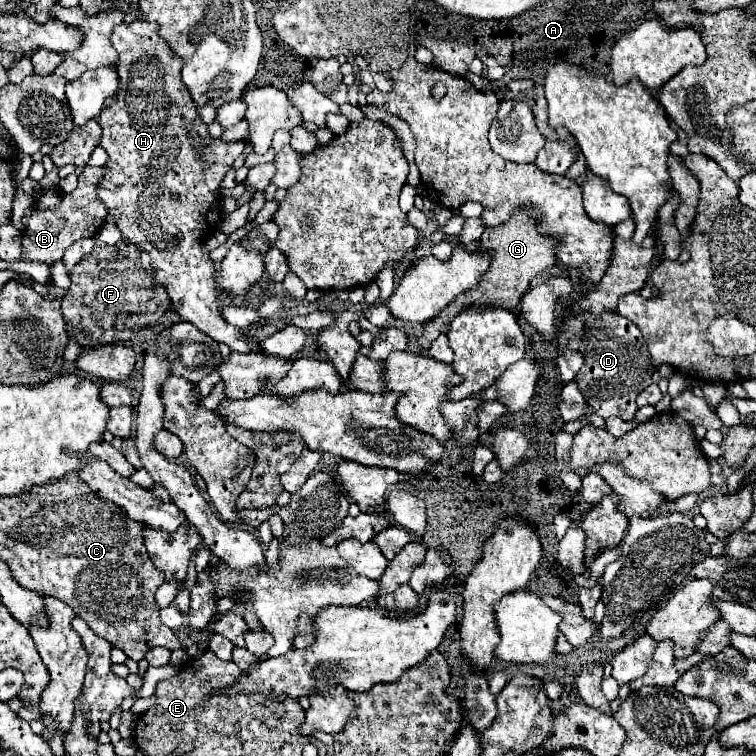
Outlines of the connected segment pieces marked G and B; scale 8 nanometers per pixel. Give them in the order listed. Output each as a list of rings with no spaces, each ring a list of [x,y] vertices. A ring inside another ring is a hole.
[[[522,210],[522,212],[514,212],[512,218],[496,228],[486,228],[482,238],[480,238],[480,244],[478,244],[478,252],[490,252],[492,260],[490,260],[490,268],[488,272],[482,276],[482,282],[478,284],[478,288],[470,290],[470,292],[464,292],[460,294],[458,298],[454,298],[454,302],[450,302],[434,320],[430,320],[420,338],[418,338],[418,348],[420,350],[428,350],[432,346],[432,342],[440,336],[440,334],[446,334],[446,330],[450,328],[450,322],[454,320],[456,314],[460,314],[464,308],[470,308],[470,306],[500,306],[500,308],[514,308],[520,304],[522,300],[522,294],[528,290],[528,282],[538,274],[542,272],[544,268],[550,268],[554,266],[556,262],[556,254],[552,252],[554,250],[554,242],[552,238],[548,236],[540,236],[536,232],[536,222],[532,220],[530,212],[528,210]]]
[[[86,166],[84,172],[78,176],[78,188],[72,194],[64,194],[56,210],[46,210],[46,212],[34,210],[32,212],[30,222],[22,232],[20,260],[40,260],[40,262],[54,264],[56,260],[64,256],[66,248],[70,248],[76,240],[92,238],[98,232],[98,228],[104,224],[108,216],[104,204],[98,202],[96,198],[96,184],[100,182],[102,174],[104,174],[104,168]]]

